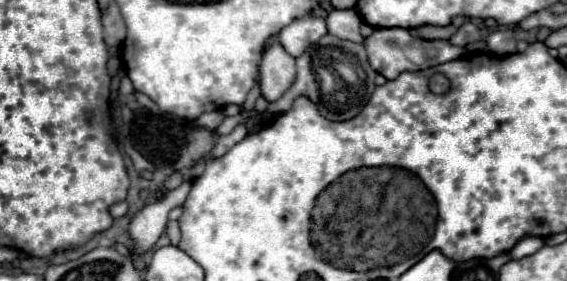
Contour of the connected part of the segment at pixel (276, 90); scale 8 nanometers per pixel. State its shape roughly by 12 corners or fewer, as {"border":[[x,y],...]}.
{"border":[[278,42],[262,58],[262,96],[280,100],[294,84],[294,58]]}

